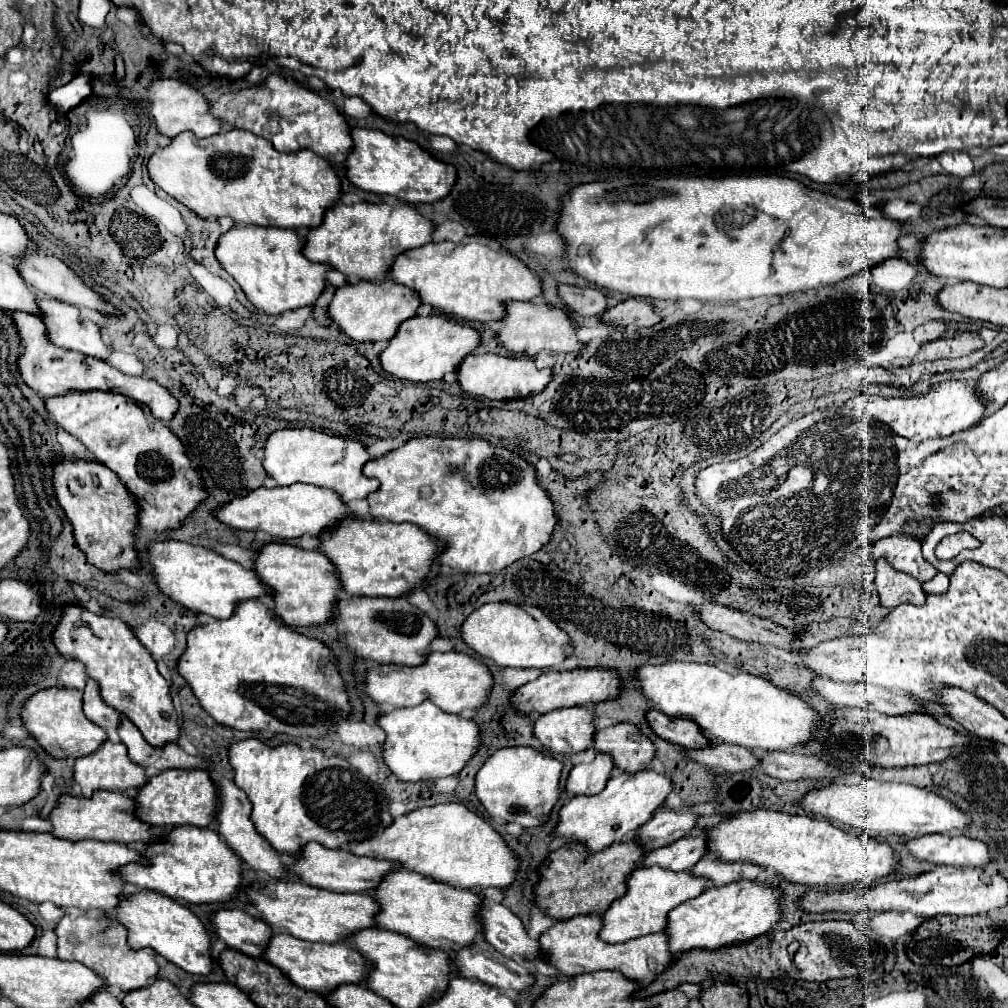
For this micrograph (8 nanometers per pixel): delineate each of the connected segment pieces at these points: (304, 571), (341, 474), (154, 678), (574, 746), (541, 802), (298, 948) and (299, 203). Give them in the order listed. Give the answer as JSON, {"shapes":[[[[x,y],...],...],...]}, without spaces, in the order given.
{"shapes":[[[[269,542],[261,550],[257,550],[251,568],[271,590],[269,598],[273,602],[273,612],[287,626],[311,626],[331,620],[331,604],[335,604],[337,600],[339,580],[331,562],[323,554],[301,550],[289,544]]],[[[287,428],[277,430],[267,436],[263,446],[263,468],[269,478],[273,478],[279,486],[289,486],[293,482],[305,482],[321,488],[331,488],[339,494],[343,502],[365,498],[367,494],[379,488],[377,480],[369,480],[361,474],[363,464],[371,458],[365,452],[365,446],[353,440],[345,440],[339,436],[329,436],[325,432],[309,430],[309,428]]],[[[63,604],[61,620],[51,632],[51,642],[59,654],[73,658],[85,666],[87,678],[99,684],[101,698],[119,714],[129,718],[153,746],[177,742],[177,714],[169,698],[169,684],[157,670],[147,648],[135,638],[131,628],[107,614],[95,614],[79,604]]],[[[585,706],[553,710],[533,722],[533,736],[553,754],[575,754],[591,748],[595,726]]],[[[527,746],[501,748],[491,754],[475,776],[475,794],[491,816],[517,822],[523,828],[539,826],[559,800],[559,778],[563,764]]],[[[273,934],[265,946],[263,960],[275,964],[293,984],[299,988],[323,994],[335,988],[335,984],[359,984],[361,976],[365,974],[365,962],[359,958],[359,952],[349,948],[345,942],[323,944],[323,942],[307,942],[299,940],[291,934]]],[[[225,130],[209,138],[197,138],[191,132],[183,132],[167,146],[161,146],[149,158],[149,178],[161,186],[177,202],[191,208],[197,216],[205,218],[223,218],[229,216],[235,224],[245,226],[277,226],[277,228],[311,228],[319,226],[323,214],[329,206],[339,200],[341,182],[335,176],[333,168],[317,154],[299,150],[299,152],[277,152],[271,142],[247,132],[247,130]]]]}

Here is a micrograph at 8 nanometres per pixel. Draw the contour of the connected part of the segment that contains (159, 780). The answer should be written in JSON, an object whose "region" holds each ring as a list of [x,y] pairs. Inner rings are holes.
{"region":[[[165,770],[149,778],[135,796],[135,816],[161,830],[165,826],[209,826],[217,808],[217,790],[205,770]]]}

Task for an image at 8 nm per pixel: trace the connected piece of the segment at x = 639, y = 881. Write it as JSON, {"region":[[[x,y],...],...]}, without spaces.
{"region":[[[659,866],[637,868],[627,876],[627,892],[619,900],[615,900],[609,906],[609,910],[603,914],[603,926],[599,930],[599,938],[609,944],[617,944],[645,934],[663,932],[669,910],[699,896],[703,892],[703,886],[705,878],[695,878],[689,872],[671,872]]]}

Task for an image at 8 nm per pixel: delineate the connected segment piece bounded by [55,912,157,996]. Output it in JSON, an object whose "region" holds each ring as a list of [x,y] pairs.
{"region":[[[89,912],[77,918],[65,916],[57,926],[55,934],[59,938],[57,942],[57,956],[63,960],[75,960],[91,968],[93,972],[99,972],[103,980],[107,980],[107,988],[115,994],[121,996],[123,992],[137,990],[147,986],[147,978],[157,974],[157,962],[155,952],[151,950],[133,950],[127,946],[127,932],[119,926],[113,924],[111,920],[105,920],[99,912]]]}

